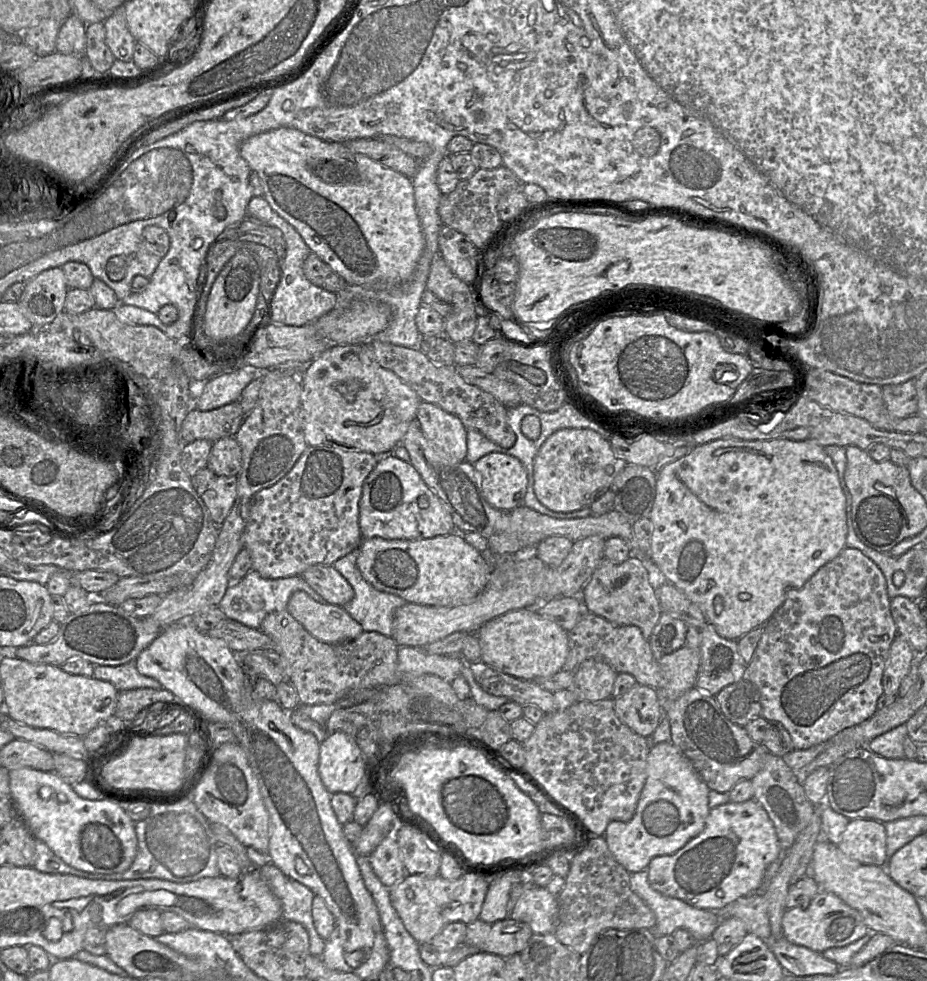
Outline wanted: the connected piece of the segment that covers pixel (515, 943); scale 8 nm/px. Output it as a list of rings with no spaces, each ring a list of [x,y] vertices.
[[[507,917],[494,923],[479,919],[467,924],[464,943],[503,958],[519,954],[534,933],[524,922]]]

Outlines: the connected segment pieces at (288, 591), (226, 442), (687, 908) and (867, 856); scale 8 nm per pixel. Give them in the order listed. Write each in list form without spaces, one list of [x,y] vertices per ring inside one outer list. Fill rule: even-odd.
[[[251,569],[242,579],[231,582],[219,603],[219,607],[228,619],[236,620],[250,628],[259,629],[268,614],[287,610],[288,601],[296,591],[304,591],[316,602],[327,604],[326,600],[317,594],[302,576],[269,579]]]
[[[224,437],[213,442],[207,467],[219,476],[237,476],[240,473],[242,453],[235,437]]]
[[[647,869],[629,874],[632,891],[636,893],[656,915],[656,924],[652,929],[649,929],[652,930],[656,936],[672,935],[677,929],[685,929],[690,932],[695,942],[699,943],[710,938],[715,929],[723,921],[716,911],[695,908],[681,899],[668,897],[654,890],[649,883]]]
[[[850,820],[837,847],[848,858],[861,864],[887,865],[886,831],[884,824],[877,820]]]

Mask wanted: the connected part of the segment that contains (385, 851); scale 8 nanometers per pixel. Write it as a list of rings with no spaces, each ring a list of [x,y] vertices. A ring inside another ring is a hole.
[[[394,836],[384,838],[369,855],[371,867],[381,883],[394,887],[406,874],[399,847]]]

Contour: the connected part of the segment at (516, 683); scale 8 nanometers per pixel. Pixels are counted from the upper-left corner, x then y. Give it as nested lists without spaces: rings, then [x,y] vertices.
[[[482,661],[470,664],[476,682],[489,694],[505,696],[522,706],[532,704],[544,714],[555,710],[554,693],[542,689],[534,681],[503,673]]]

